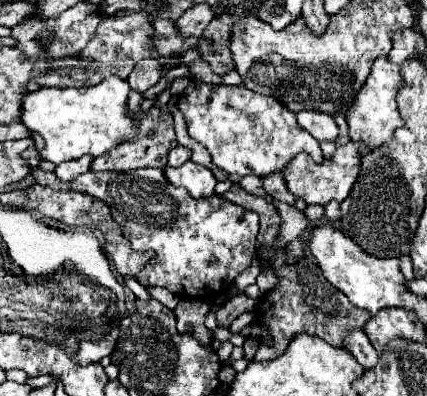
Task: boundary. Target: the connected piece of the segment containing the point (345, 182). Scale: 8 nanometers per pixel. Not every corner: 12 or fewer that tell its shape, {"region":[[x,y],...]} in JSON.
{"region":[[358,144],[314,164],[294,156],[282,170],[306,204],[342,202],[360,172]]}

